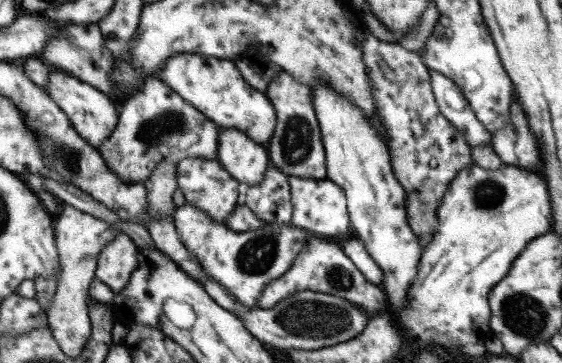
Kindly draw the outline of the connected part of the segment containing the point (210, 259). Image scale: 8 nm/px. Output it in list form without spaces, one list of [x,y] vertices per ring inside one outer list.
[[[186,203],[174,209],[172,218],[179,240],[195,257],[204,274],[221,285],[239,304],[251,309],[257,307],[265,285],[279,278],[291,266],[309,236],[305,230],[289,223],[267,223],[253,231],[234,232],[211,221],[201,209]]]

